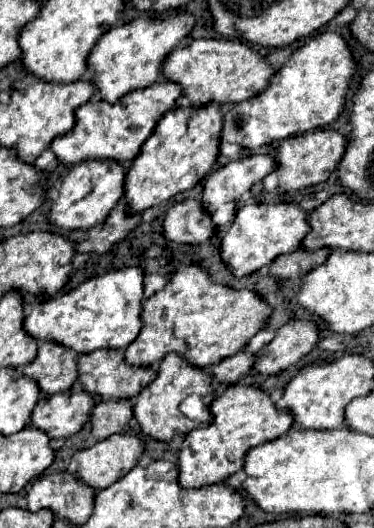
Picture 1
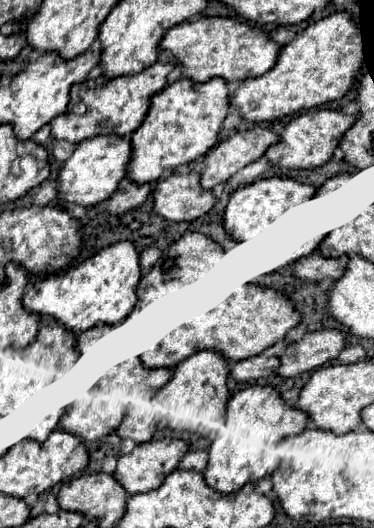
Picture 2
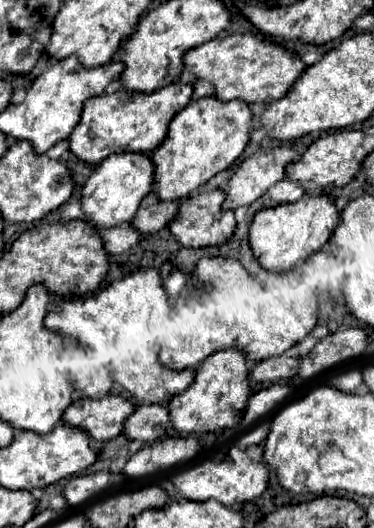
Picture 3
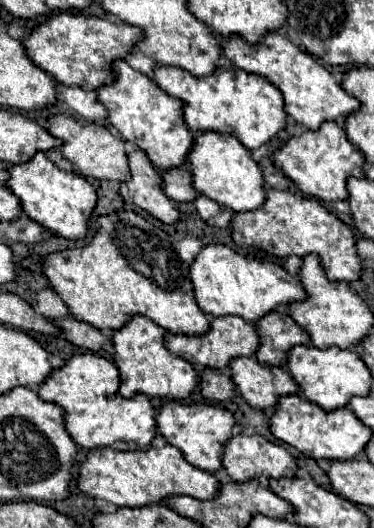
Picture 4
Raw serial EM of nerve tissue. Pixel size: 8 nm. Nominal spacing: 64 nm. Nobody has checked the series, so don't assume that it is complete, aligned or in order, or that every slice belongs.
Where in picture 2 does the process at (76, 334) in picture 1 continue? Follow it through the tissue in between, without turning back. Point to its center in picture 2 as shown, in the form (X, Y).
(102, 291)

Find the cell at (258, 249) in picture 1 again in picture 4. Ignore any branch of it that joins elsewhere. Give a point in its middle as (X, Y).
(62, 203)

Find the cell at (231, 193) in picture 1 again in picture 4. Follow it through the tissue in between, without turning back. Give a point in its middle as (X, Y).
(90, 148)

